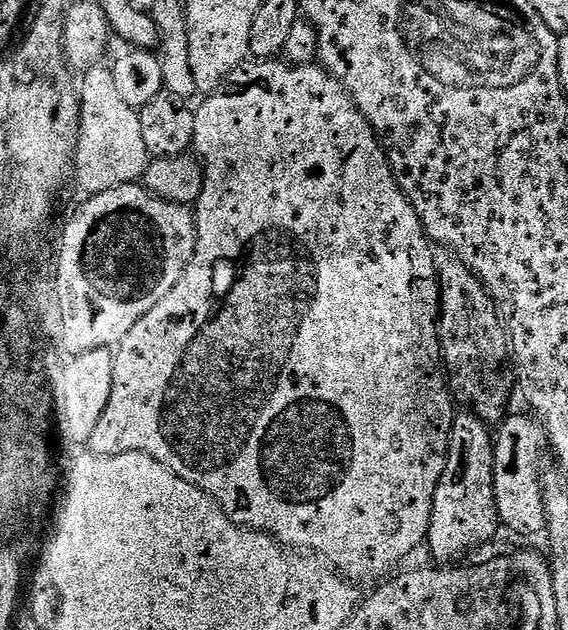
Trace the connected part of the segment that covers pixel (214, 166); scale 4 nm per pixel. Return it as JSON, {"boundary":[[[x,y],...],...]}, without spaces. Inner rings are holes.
{"boundary":[[[277,57],[254,58],[236,67],[229,74],[223,90],[220,93],[210,94],[206,99],[209,100],[201,108],[197,107],[195,111],[194,137],[191,146],[205,169],[205,188],[201,190],[201,196],[195,204],[197,244],[193,250],[193,256],[185,266],[185,272],[179,277],[176,286],[158,300],[157,304],[121,338],[121,342],[116,344],[113,351],[111,397],[107,401],[107,409],[103,409],[103,417],[99,417],[99,425],[95,425],[95,433],[91,433],[91,441],[87,444],[88,450],[94,455],[106,456],[141,451],[144,455],[155,457],[155,461],[167,465],[167,469],[183,477],[183,481],[195,485],[203,493],[210,495],[231,522],[241,527],[249,527],[252,531],[263,531],[266,535],[273,536],[286,548],[304,549],[322,560],[330,559],[330,561],[325,561],[332,564],[334,568],[337,566],[336,570],[346,580],[347,578],[373,579],[381,574],[384,576],[386,574],[384,571],[388,567],[395,566],[400,559],[407,558],[417,546],[422,546],[426,542],[435,489],[439,485],[445,468],[445,455],[449,451],[449,434],[453,428],[455,414],[455,407],[449,404],[449,395],[445,392],[445,383],[437,376],[437,367],[439,371],[439,271],[435,263],[433,267],[433,255],[429,252],[431,240],[425,234],[425,226],[419,221],[411,201],[401,192],[401,186],[397,184],[397,178],[391,169],[389,158],[385,156],[385,149],[381,146],[381,140],[377,138],[376,131],[367,121],[367,117],[353,104],[349,90],[324,67],[320,65],[292,66]]]}

